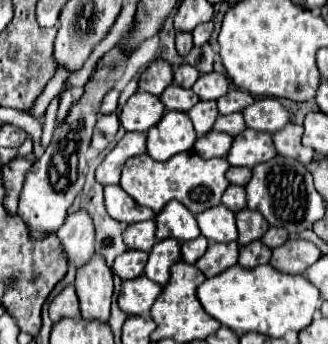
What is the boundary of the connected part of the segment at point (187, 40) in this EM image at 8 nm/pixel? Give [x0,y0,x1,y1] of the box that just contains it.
[177,33,193,57]

